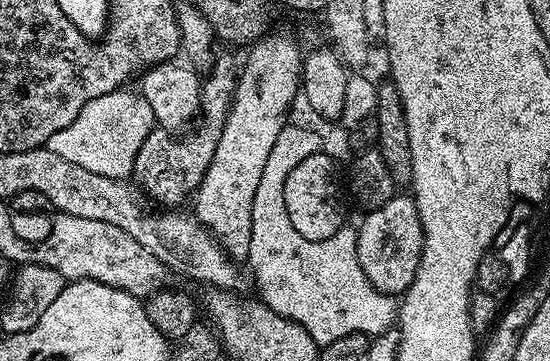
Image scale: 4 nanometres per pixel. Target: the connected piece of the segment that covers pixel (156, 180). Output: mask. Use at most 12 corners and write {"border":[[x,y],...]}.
{"border":[[217,62],[199,90],[195,133],[156,127],[133,181],[179,207],[199,188],[231,111],[237,73]]}

